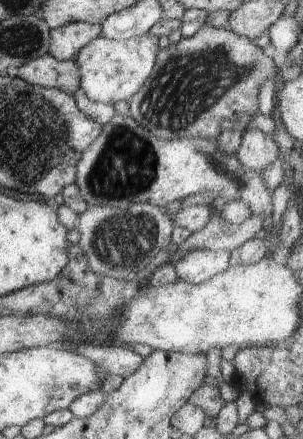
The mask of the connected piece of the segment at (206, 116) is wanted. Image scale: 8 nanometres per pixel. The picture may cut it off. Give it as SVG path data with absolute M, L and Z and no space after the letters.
M204 23L196 34L182 37L157 52L150 76L127 101L128 114L164 140L196 135L217 140L222 120L234 124L238 117L244 117L252 122L260 115L257 98L260 86L277 69L273 60L249 38Z

